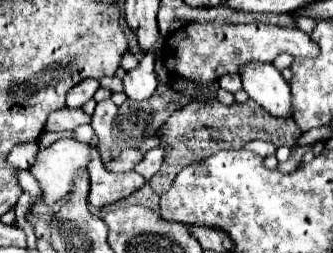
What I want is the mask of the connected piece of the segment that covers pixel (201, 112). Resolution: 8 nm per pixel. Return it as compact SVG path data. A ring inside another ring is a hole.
M217 99L213 101L191 101L189 105L185 105L183 109L175 111L163 127L159 127L157 131L159 139L161 139L161 147L167 149L163 165L159 169L159 173L155 177L151 177L149 185L157 195L167 193L167 189L171 187L175 175L201 159L207 159L211 155L215 155L217 151L223 149L241 149L245 143L253 141L253 139L261 139L261 141L269 141L275 147L279 145L295 145L297 139L303 135L303 131L295 125L293 119L279 119L279 117L271 117L261 105L257 105L255 101L245 101L245 103L235 103L231 107L221 105ZM213 133L219 133L217 139L213 137Z

